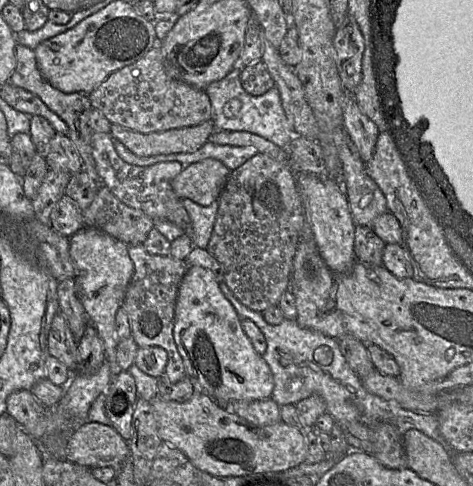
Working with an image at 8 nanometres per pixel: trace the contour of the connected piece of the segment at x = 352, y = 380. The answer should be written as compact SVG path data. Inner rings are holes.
M227 283L219 287L237 313L252 320L262 331L267 342L267 348L262 355L271 368L274 378L274 388L271 394L278 405L296 404L311 395L319 395L326 403L328 412L335 422L358 421L367 426L378 423L394 425L401 434L411 429L418 430L441 445L447 444L439 429L436 413L419 414L401 408L394 401L384 400L369 393L362 385L361 379L352 371L346 362L336 338L332 338L309 328L301 327L296 320L284 319L278 325L268 324L261 312L254 311L242 304L232 293ZM280 354L292 355L293 363L283 367L280 364Z

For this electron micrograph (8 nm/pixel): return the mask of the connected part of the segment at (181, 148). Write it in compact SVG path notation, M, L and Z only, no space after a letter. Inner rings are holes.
M212 119L195 126L140 133L112 124L109 135L139 157L192 153L202 147L214 130Z

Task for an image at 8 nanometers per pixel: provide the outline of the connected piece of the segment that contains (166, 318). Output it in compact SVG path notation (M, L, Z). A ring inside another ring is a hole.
M129 245L128 252L134 265L134 273L121 307L127 314L131 336L139 348L159 346L167 351L168 360L164 374L170 382L176 383L187 376L173 330L178 288L189 265L186 261L176 260L171 256L151 255L142 245Z

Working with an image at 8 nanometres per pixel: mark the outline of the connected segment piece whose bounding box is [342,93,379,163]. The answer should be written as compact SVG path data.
M353 94L343 97L343 124L348 137L358 151L361 160L368 162L374 152L379 135L376 125L359 109Z

